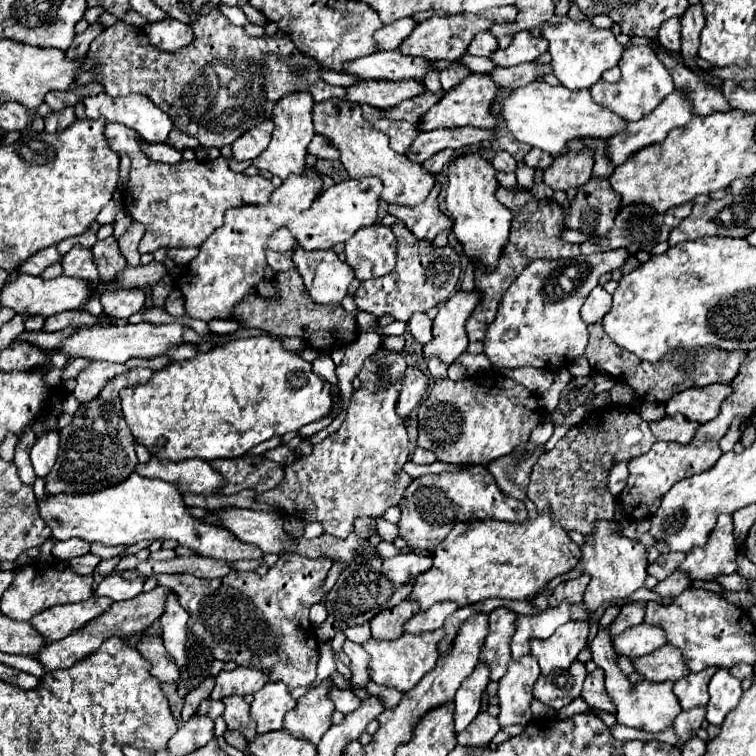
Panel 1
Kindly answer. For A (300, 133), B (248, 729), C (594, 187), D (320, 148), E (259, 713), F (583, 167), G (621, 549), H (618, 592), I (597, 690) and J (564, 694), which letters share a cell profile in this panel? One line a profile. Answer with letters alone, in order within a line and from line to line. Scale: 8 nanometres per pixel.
A
B
C
D
E
F
G H
I
J

